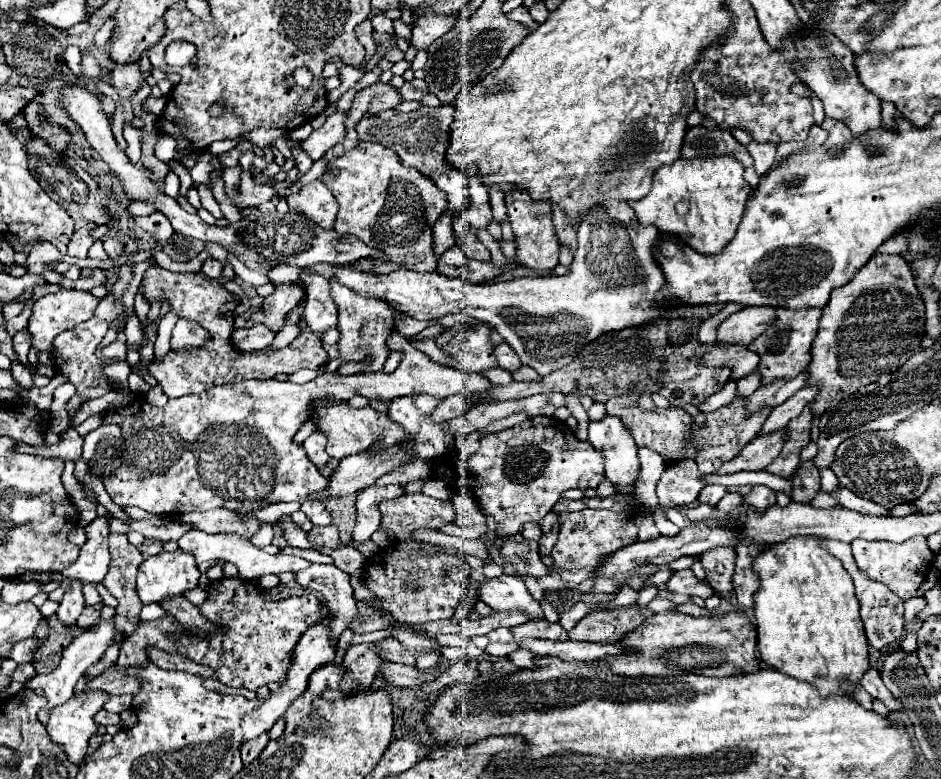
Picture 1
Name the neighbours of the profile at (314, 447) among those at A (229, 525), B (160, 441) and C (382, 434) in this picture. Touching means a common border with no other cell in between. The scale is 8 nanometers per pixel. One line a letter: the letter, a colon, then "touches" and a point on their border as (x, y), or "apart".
A: apart
B: touches (312, 463)
C: touches (325, 448)

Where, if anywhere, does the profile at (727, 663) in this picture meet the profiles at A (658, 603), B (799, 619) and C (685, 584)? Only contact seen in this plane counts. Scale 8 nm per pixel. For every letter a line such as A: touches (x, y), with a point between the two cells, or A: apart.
A: touches (661, 612)
B: touches (756, 639)
C: apart

